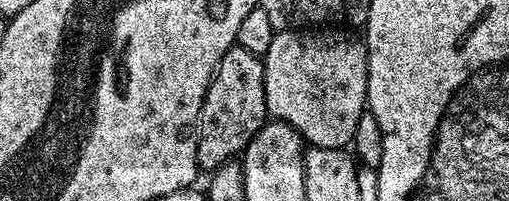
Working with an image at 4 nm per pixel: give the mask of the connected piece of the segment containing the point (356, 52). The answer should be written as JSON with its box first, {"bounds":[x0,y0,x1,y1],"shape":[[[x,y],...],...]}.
{"bounds":[263,29,369,148],"shape":[[[294,29],[291,31],[279,31],[274,34],[271,41],[271,49],[267,49],[267,53],[263,57],[265,64],[265,110],[274,120],[291,125],[306,144],[315,147],[339,147],[348,148],[353,142],[353,134],[355,133],[355,125],[359,125],[359,117],[366,114],[367,100],[369,90],[367,89],[367,81],[369,80],[369,52],[366,51],[364,42],[360,38],[352,39],[349,35],[336,35],[333,29]]]}

